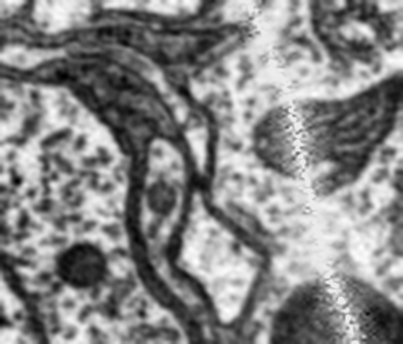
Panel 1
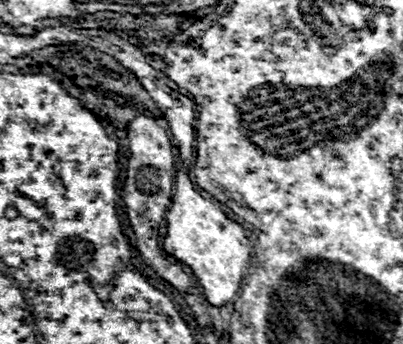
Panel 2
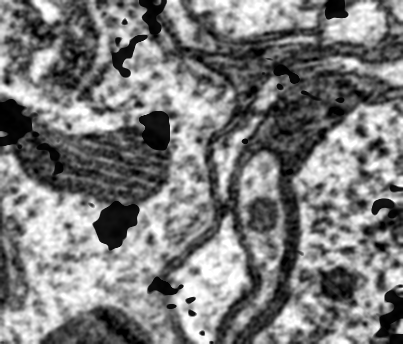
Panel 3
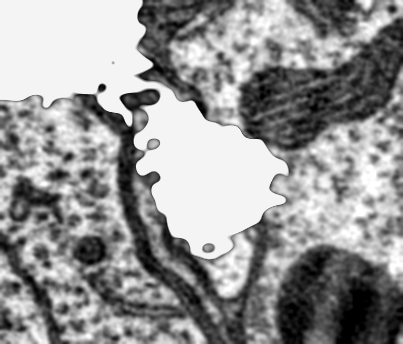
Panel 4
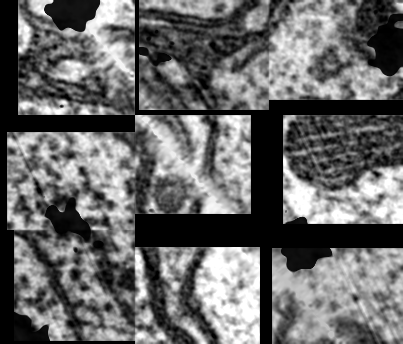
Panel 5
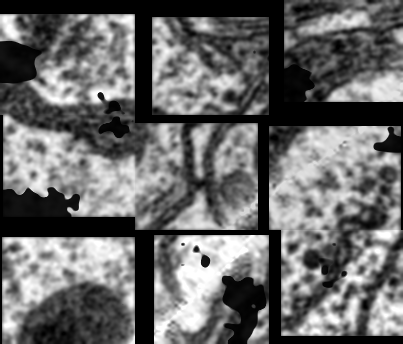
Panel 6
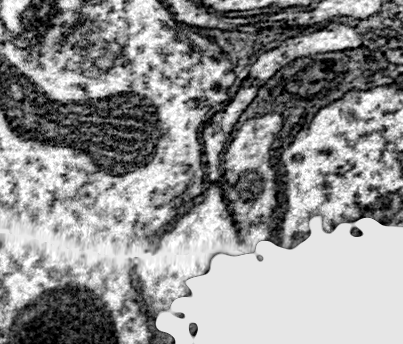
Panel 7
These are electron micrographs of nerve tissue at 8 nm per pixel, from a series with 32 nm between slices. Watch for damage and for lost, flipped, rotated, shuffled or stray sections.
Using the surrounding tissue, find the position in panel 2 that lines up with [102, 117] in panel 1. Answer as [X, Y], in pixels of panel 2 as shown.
[84, 103]

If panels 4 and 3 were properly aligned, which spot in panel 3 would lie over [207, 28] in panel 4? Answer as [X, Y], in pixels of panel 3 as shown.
[193, 78]

